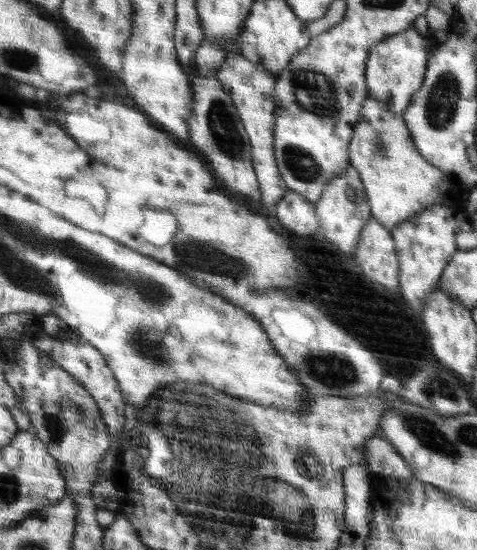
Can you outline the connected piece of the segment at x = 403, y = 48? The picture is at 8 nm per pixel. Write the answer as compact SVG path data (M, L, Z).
M413 24L401 33L390 35L374 45L365 72L368 96L378 99L386 109L402 115L409 108L417 90L424 84L426 68L434 48L435 45L418 33Z

